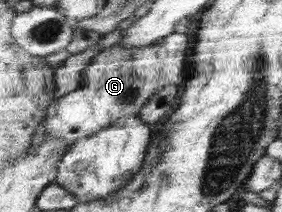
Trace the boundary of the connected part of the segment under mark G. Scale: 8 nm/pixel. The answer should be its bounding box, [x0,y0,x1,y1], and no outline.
[44,32,193,152]

